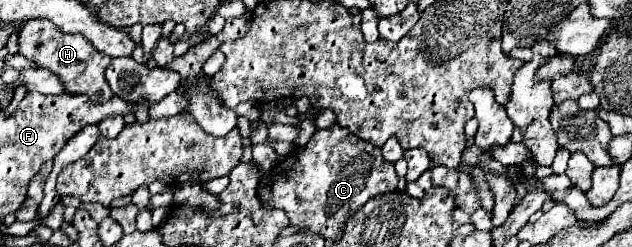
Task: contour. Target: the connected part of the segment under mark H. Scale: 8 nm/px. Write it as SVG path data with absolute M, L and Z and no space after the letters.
M28 20L18 34L18 42L22 56L34 60L42 68L50 68L50 72L66 80L66 92L86 94L90 96L90 100L98 100L98 102L106 102L114 96L114 92L110 90L104 78L104 72L110 66L112 58L106 56L104 52L98 52L84 36L66 34L50 20Z

